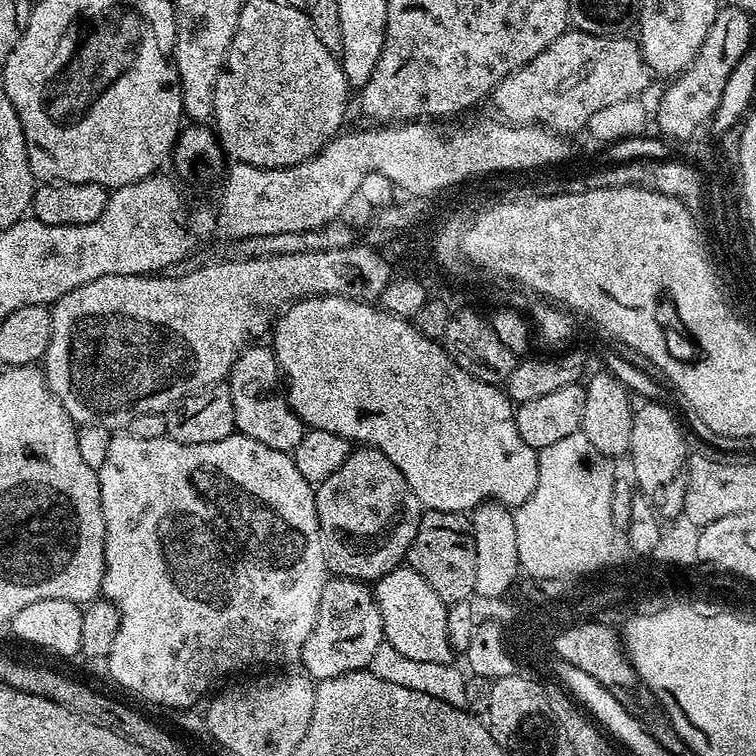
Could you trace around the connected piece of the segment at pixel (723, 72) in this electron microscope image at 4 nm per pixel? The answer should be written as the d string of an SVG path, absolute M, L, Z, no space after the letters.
M724 6L717 11L714 22L706 34L706 42L702 42L694 62L669 83L672 85L665 90L656 112L654 108L654 124L655 127L657 124L661 128L659 131L663 135L688 141L693 139L700 132L699 128L703 124L705 127L706 121L714 116L730 72L738 64L738 60L746 54L748 48L753 47L752 20L753 17L740 8Z

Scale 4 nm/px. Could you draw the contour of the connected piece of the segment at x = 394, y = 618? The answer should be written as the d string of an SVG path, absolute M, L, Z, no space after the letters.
M407 566L390 570L390 574L375 581L374 595L382 614L385 641L394 650L415 661L453 663L454 649L448 637L449 605L434 594L430 582L426 582L422 574Z

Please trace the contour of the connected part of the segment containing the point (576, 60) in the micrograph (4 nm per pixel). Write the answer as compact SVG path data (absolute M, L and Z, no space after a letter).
M575 30L564 32L554 38L538 58L502 78L491 94L490 104L512 126L538 124L557 134L583 133L598 110L606 110L606 106L614 106L614 102L643 97L648 83L654 80L652 69L640 53L639 43L628 38L624 34L599 36Z

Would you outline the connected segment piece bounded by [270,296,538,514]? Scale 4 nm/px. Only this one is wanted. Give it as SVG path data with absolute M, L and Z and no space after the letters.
M309 296L306 300L297 300L283 309L282 315L275 321L271 329L270 347L276 354L276 362L280 366L283 379L288 379L286 399L288 405L298 414L298 418L308 428L330 430L330 434L338 434L349 442L360 446L376 448L406 478L410 490L420 499L425 509L434 512L463 512L471 513L485 501L496 501L507 506L519 506L534 494L534 486L538 486L538 452L537 449L526 446L522 442L522 434L518 434L516 414L513 401L509 400L508 393L503 387L495 388L484 380L479 380L463 363L457 362L439 339L432 339L416 328L411 319L395 316L372 302L351 300L345 296Z

